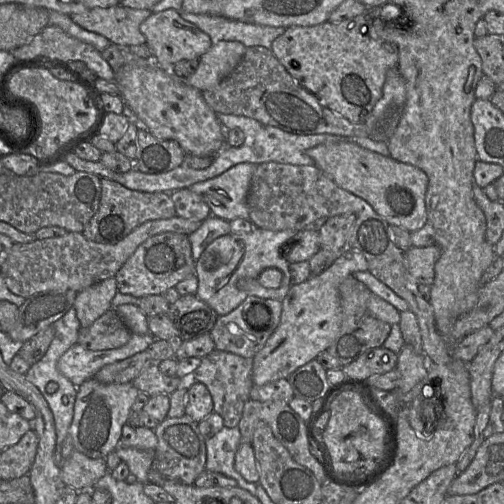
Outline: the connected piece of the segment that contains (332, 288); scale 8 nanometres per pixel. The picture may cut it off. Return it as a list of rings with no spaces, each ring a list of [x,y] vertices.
[[[347,247],[326,270],[318,275],[311,275],[302,283],[291,285],[281,301],[279,325],[253,357],[254,385],[262,386],[279,379],[287,379],[296,369],[316,359],[319,353],[331,346],[342,321],[339,285],[347,276],[358,271],[369,271],[369,264],[361,252]]]

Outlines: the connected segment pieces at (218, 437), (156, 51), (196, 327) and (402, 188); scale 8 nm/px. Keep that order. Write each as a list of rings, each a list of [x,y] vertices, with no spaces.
[[[223,427],[211,438],[205,439],[205,471],[217,472],[237,481],[238,486],[256,496],[257,483],[246,481],[234,467],[236,451],[243,441],[238,427]]]
[[[174,9],[151,12],[150,16],[140,24],[139,29],[145,36],[145,44],[151,51],[152,61],[155,64],[168,69],[180,60],[199,58],[212,46],[208,34],[203,32],[193,23],[183,19],[179,14],[179,11]]]
[[[188,294],[170,304],[167,316],[177,331],[177,341],[188,341],[210,333],[217,313],[197,295]]]
[[[340,140],[306,150],[314,164],[339,187],[367,201],[390,225],[414,232],[427,223],[425,194],[428,177],[420,168]]]

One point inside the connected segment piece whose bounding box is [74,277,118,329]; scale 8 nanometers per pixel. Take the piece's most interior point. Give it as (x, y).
(92, 302)

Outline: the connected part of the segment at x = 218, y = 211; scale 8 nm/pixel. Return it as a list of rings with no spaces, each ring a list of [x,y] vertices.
[[[240,163],[222,174],[189,187],[208,205],[211,214],[232,221],[248,219],[247,194],[256,164]]]

